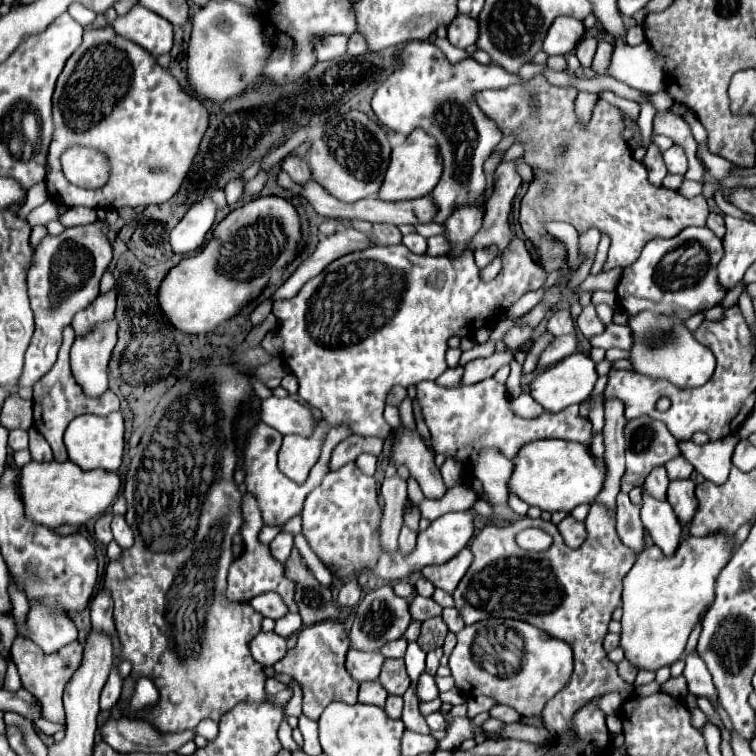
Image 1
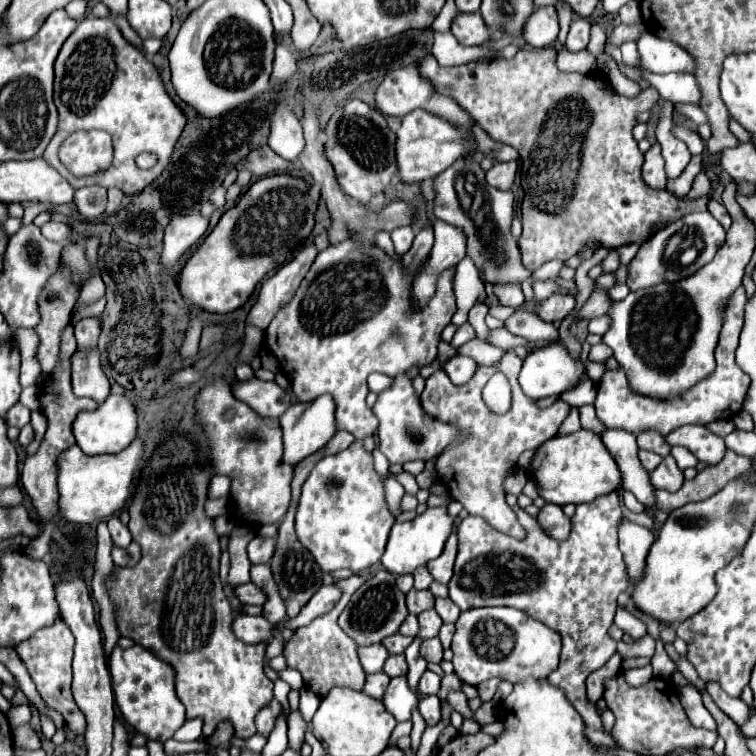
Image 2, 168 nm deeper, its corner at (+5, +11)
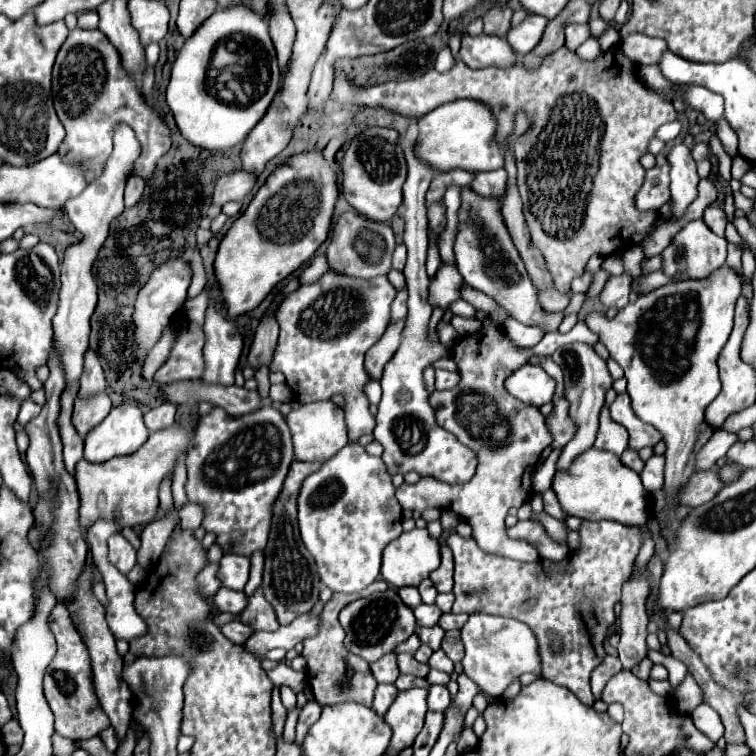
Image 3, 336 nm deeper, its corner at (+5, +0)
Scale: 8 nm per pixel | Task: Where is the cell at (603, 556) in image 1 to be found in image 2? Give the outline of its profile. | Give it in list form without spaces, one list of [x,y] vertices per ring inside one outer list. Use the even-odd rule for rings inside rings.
[[[616,492],[600,496],[598,500],[578,504],[576,514],[572,516],[572,532],[568,540],[558,542],[550,538],[534,516],[526,514],[524,510],[518,510],[518,520],[524,522],[524,528],[528,536],[524,540],[510,538],[494,528],[490,528],[482,518],[468,516],[458,526],[458,556],[454,564],[454,576],[448,582],[450,598],[460,610],[480,608],[480,606],[512,606],[534,620],[546,624],[562,638],[562,652],[560,652],[560,664],[558,668],[548,676],[548,680],[554,686],[560,686],[568,700],[574,704],[574,708],[582,714],[586,724],[586,734],[590,740],[594,740],[598,746],[608,748],[620,748],[616,740],[612,740],[612,732],[604,730],[604,724],[600,720],[600,712],[596,704],[592,704],[586,698],[586,676],[594,672],[596,668],[604,666],[610,656],[616,652],[616,642],[608,636],[608,628],[612,626],[614,614],[616,614],[616,598],[620,592],[626,592],[628,588],[628,576],[624,572],[624,562],[618,550],[618,526],[622,522],[622,504]]]

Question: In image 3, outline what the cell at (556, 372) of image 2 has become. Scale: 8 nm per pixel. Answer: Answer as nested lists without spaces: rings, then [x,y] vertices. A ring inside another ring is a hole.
[[[526,363],[506,379],[506,389],[522,403],[542,407],[544,403],[552,401],[556,393],[556,381],[540,365]]]

